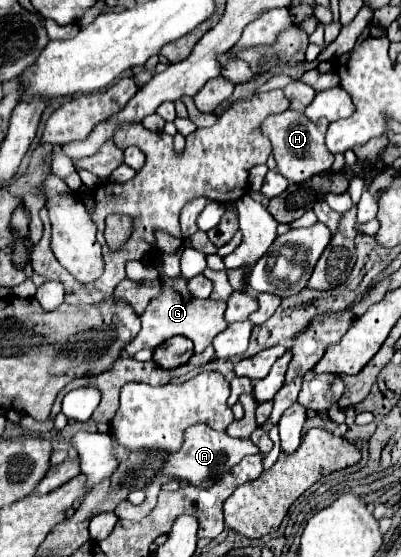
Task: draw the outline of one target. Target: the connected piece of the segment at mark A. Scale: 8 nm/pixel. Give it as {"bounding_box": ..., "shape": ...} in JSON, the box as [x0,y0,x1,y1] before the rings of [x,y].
{"bounding_box":[163,424,259,488],"shape":[[[195,424],[187,430],[181,450],[169,454],[167,464],[163,466],[163,474],[169,474],[171,478],[175,478],[183,484],[209,488],[211,484],[215,484],[215,480],[221,480],[227,472],[231,472],[231,468],[235,464],[239,464],[245,456],[257,454],[257,450],[259,448],[255,448],[255,444],[251,444],[251,440],[231,438],[229,434],[215,432],[215,430],[207,428],[205,424]]]}

